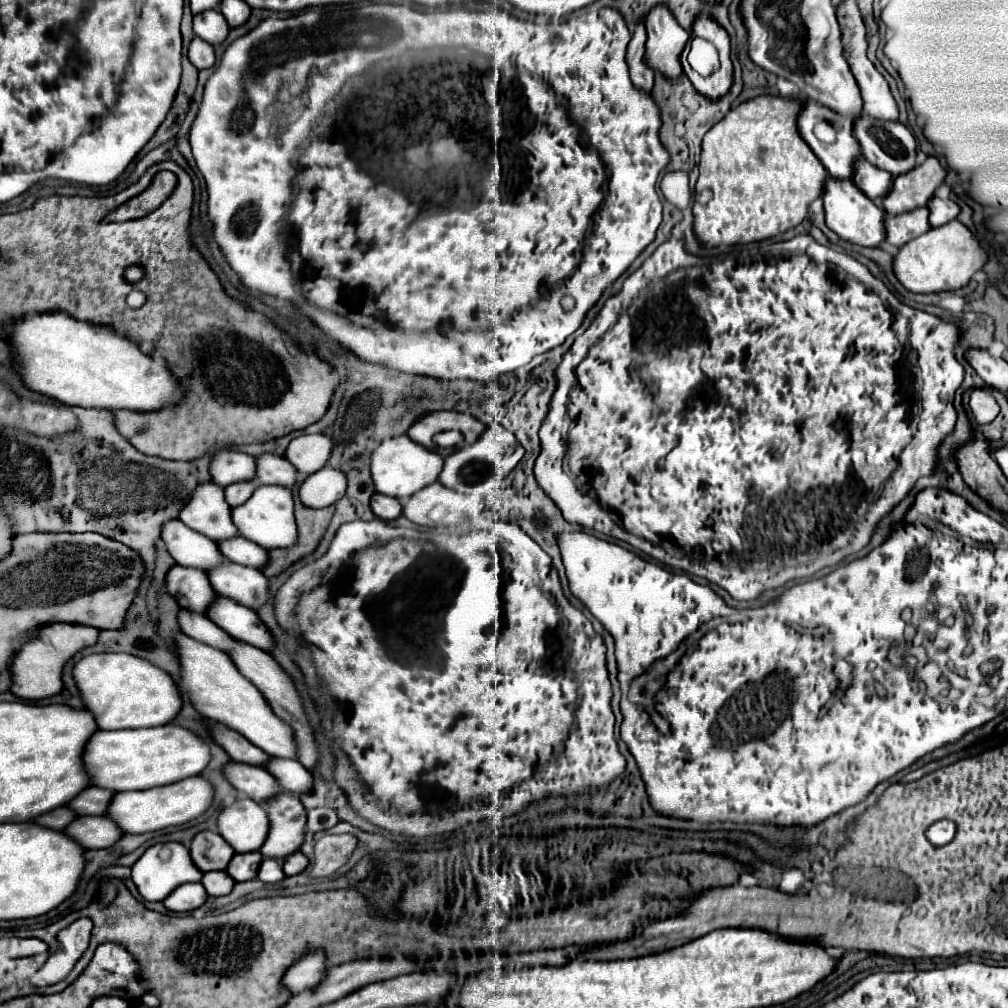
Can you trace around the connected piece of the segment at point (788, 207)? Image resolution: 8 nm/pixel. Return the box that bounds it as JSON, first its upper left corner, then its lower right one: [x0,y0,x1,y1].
[693,96,827,248]

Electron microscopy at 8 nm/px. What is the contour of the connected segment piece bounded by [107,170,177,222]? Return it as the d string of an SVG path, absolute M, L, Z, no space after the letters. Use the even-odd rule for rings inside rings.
M169 171L158 172L153 178L147 190L143 190L139 196L127 200L121 204L115 212L107 216L109 222L125 222L125 220L137 220L145 214L153 212L171 194L177 184L177 177Z

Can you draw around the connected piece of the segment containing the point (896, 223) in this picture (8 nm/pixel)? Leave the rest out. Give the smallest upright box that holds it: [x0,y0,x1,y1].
[885,210,929,248]

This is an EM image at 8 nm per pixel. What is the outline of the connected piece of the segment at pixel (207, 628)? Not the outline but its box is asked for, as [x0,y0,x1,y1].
[177,608,233,650]

